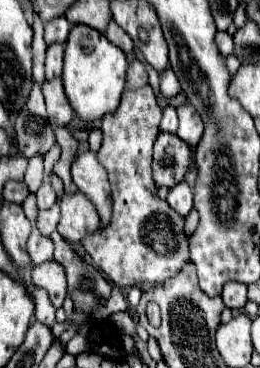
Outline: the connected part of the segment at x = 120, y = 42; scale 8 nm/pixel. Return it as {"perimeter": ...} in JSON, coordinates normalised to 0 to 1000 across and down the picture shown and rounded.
{"perimeter":[[[423,57],[423,63],[415,63],[415,73],[408,73],[400,95],[423,106],[423,117],[454,122],[477,144],[500,144],[500,139],[508,139],[508,128],[515,128],[515,122],[508,122],[500,95],[492,95],[469,73],[454,73],[438,57]]]}

